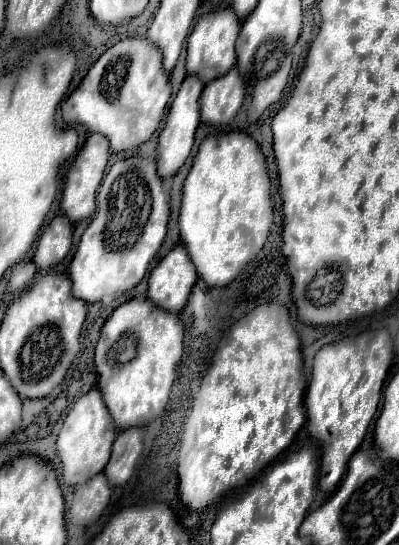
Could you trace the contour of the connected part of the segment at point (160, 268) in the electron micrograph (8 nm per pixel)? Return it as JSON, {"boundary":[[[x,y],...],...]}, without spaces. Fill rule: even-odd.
{"boundary":[[[178,244],[150,272],[148,298],[168,312],[180,312],[186,306],[196,278],[196,268],[186,248]]]}

